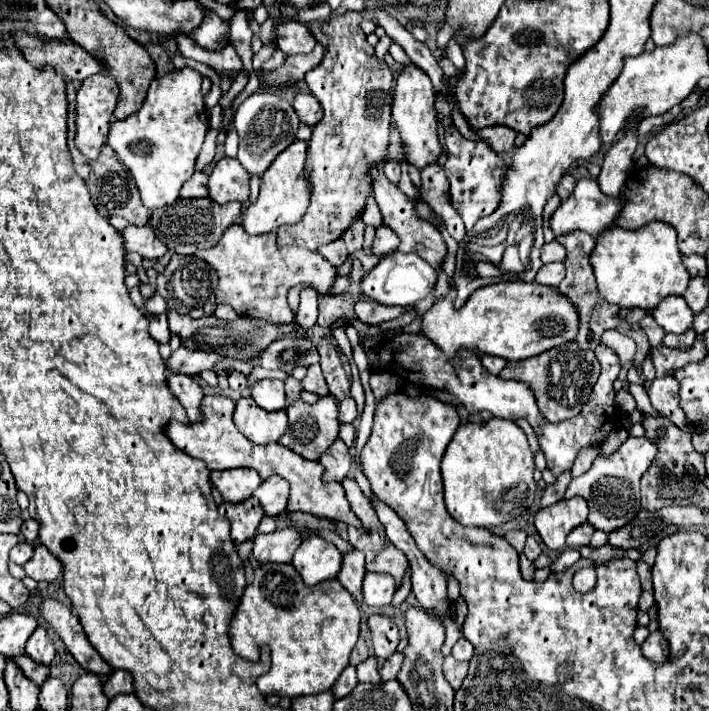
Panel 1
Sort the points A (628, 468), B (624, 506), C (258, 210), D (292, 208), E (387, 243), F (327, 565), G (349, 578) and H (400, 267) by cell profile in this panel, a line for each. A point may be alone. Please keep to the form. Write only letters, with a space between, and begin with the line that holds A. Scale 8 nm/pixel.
A B
C D
E
F
G
H

